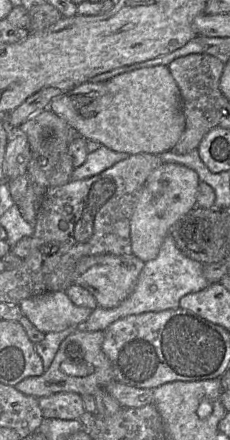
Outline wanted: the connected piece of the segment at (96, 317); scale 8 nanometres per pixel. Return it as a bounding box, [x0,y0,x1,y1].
[83,233,210,332]

